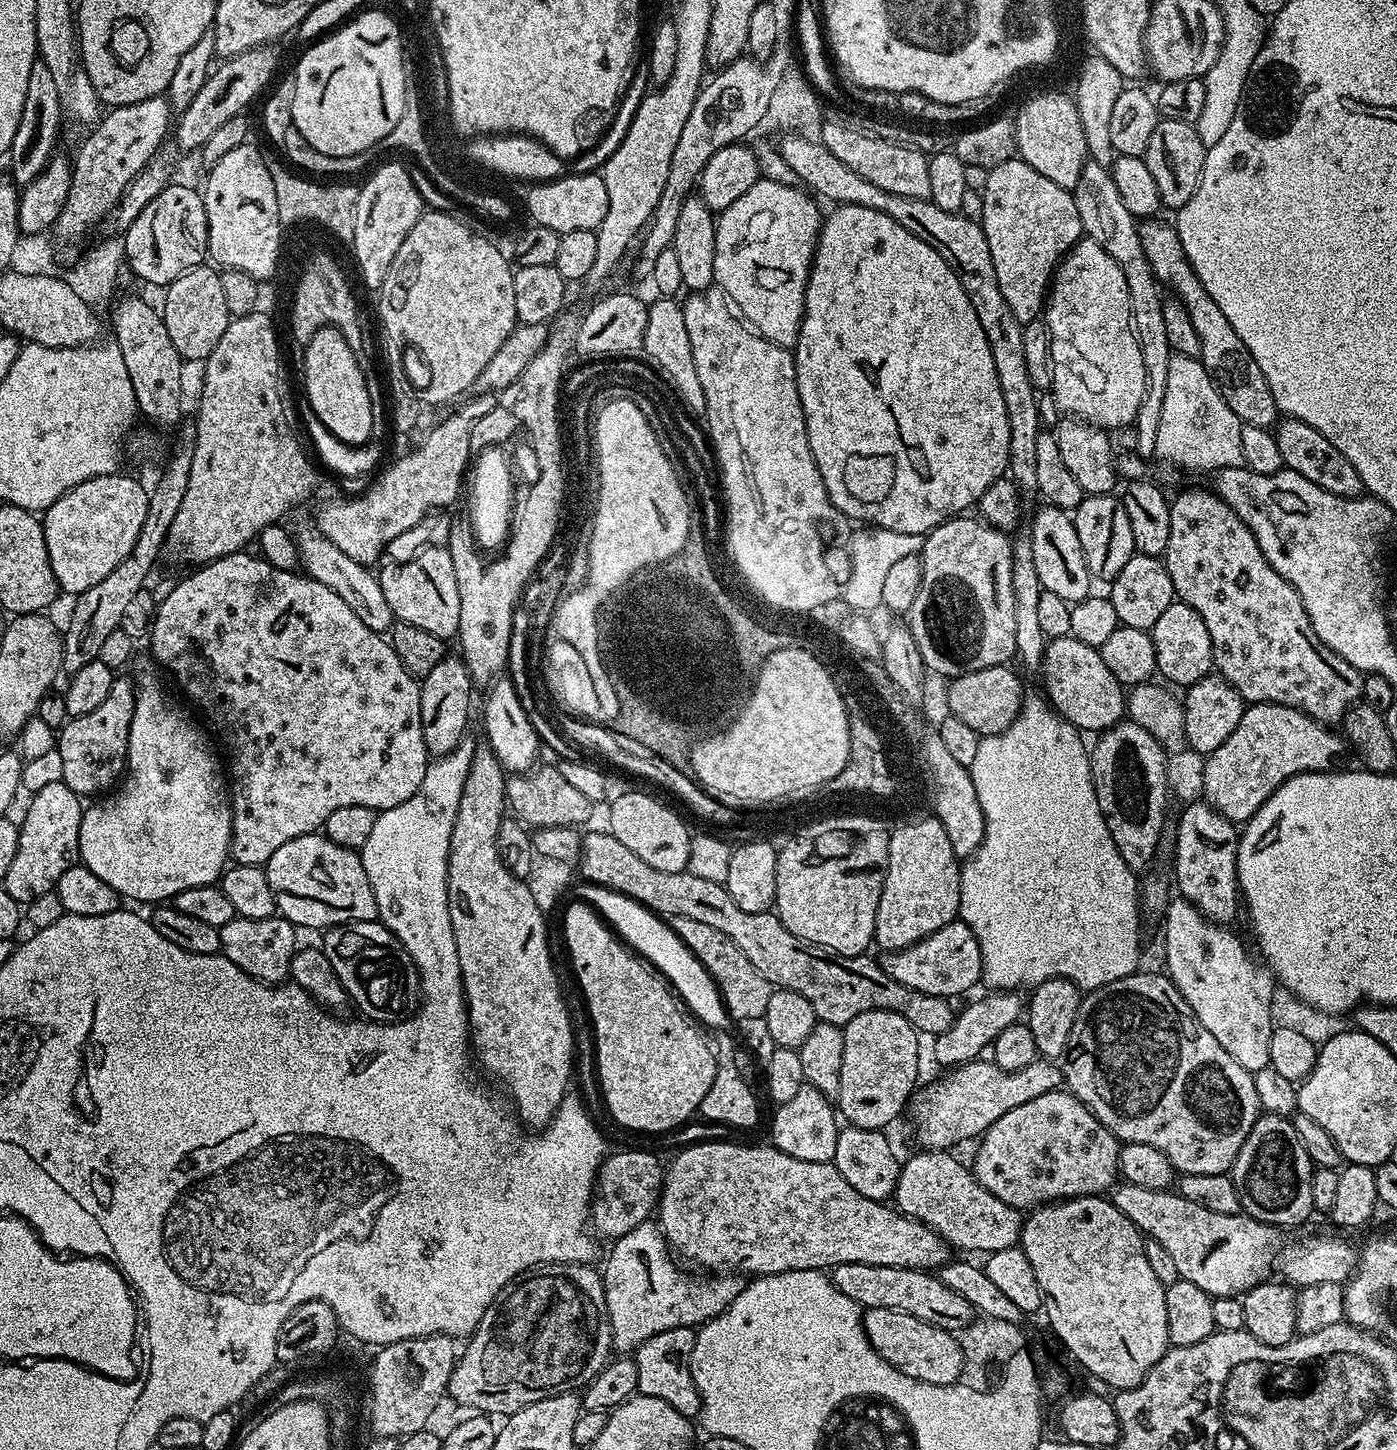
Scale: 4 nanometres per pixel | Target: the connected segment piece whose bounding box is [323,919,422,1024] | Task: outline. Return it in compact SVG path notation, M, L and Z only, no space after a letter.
M379 919L374 920L353 920L351 924L338 924L335 928L327 929L323 937L328 939L328 951L325 952L326 958L332 956L330 966L336 964L334 974L342 982L342 986L348 992L349 1001L356 1005L360 1001L360 982L374 982L380 978L388 980L388 994L386 994L386 1010L378 1017L375 1023L378 1024L399 1024L409 1014L416 1011L422 997L420 995L420 976L416 972L414 962L410 954L404 951L404 946L398 942L398 938L392 933L385 924Z

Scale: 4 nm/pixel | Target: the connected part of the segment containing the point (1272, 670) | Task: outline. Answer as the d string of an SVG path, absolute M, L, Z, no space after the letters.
M1192 488L1171 501L1170 542L1162 557L1170 582L1176 591L1176 600L1202 614L1206 631L1210 634L1212 666L1220 677L1248 704L1281 704L1297 708L1307 716L1329 726L1343 721L1348 709L1361 699L1364 676L1346 658L1334 654L1314 634L1310 614L1298 598L1298 590L1270 562L1258 546L1254 534L1234 514L1234 510L1215 491L1203 492Z

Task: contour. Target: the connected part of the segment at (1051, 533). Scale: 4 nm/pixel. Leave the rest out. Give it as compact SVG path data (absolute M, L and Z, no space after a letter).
M1040 506L1036 517L1030 521L1034 567L1038 570L1038 582L1044 591L1058 594L1069 606L1085 600L1093 591L1094 578L1086 566L1086 554L1082 554L1082 542L1078 542L1075 519L1065 509Z

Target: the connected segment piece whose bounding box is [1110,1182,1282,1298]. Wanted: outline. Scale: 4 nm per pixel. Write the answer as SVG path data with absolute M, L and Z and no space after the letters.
M1120 1182L1111 1189L1112 1204L1134 1222L1134 1226L1148 1240L1156 1240L1170 1254L1171 1260L1178 1265L1180 1279L1194 1282L1194 1286L1202 1286L1208 1295L1243 1297L1254 1286L1264 1283L1273 1275L1278 1264L1278 1257L1282 1251L1280 1244L1281 1229L1274 1224L1267 1224L1256 1220L1252 1216L1234 1214L1214 1214L1214 1210L1206 1210L1206 1206L1198 1206L1186 1198L1182 1198L1179 1191L1163 1188L1162 1190L1146 1190L1146 1186L1134 1186L1127 1182Z

